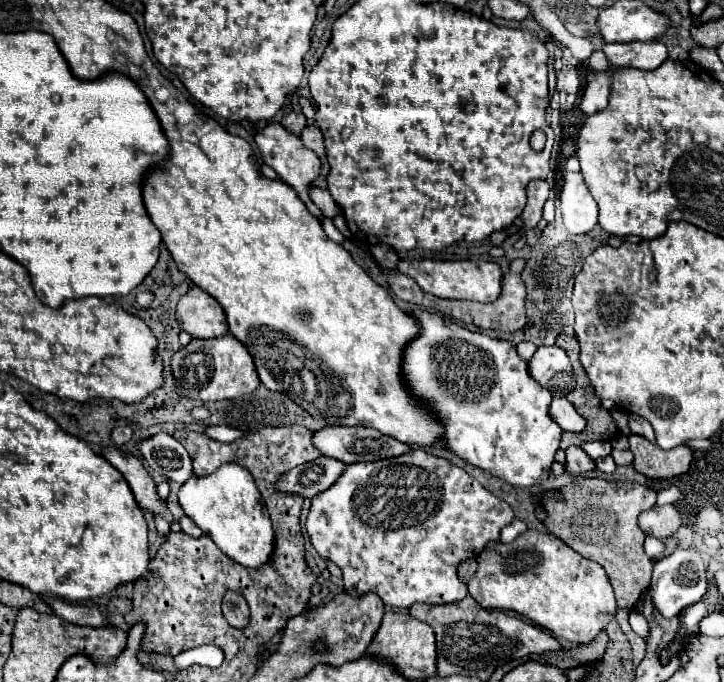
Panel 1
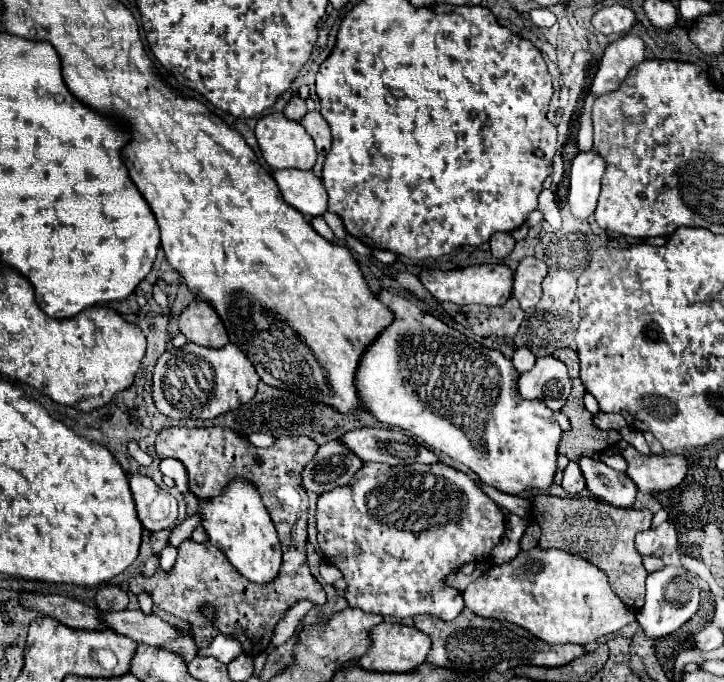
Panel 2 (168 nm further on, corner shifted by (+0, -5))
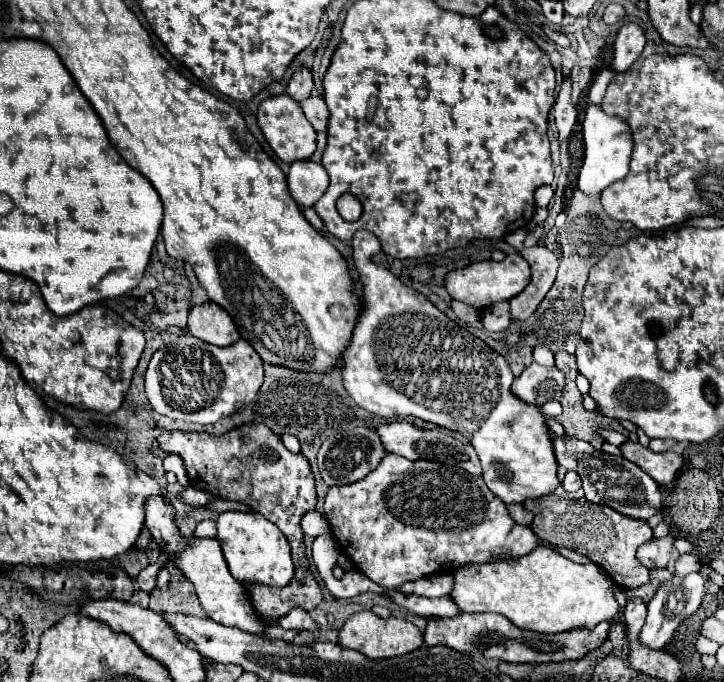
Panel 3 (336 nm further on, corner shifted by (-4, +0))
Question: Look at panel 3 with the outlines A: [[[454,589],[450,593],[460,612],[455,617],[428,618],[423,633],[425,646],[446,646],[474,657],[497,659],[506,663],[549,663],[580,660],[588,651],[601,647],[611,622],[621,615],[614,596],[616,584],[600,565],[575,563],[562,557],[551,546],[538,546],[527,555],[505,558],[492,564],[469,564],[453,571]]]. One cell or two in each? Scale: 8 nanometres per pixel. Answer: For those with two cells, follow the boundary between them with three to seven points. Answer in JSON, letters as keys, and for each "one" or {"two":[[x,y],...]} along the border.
{"A":{"two":[[460,612],[497,612],[517,626],[546,634],[590,629],[598,622],[610,622]]}}

